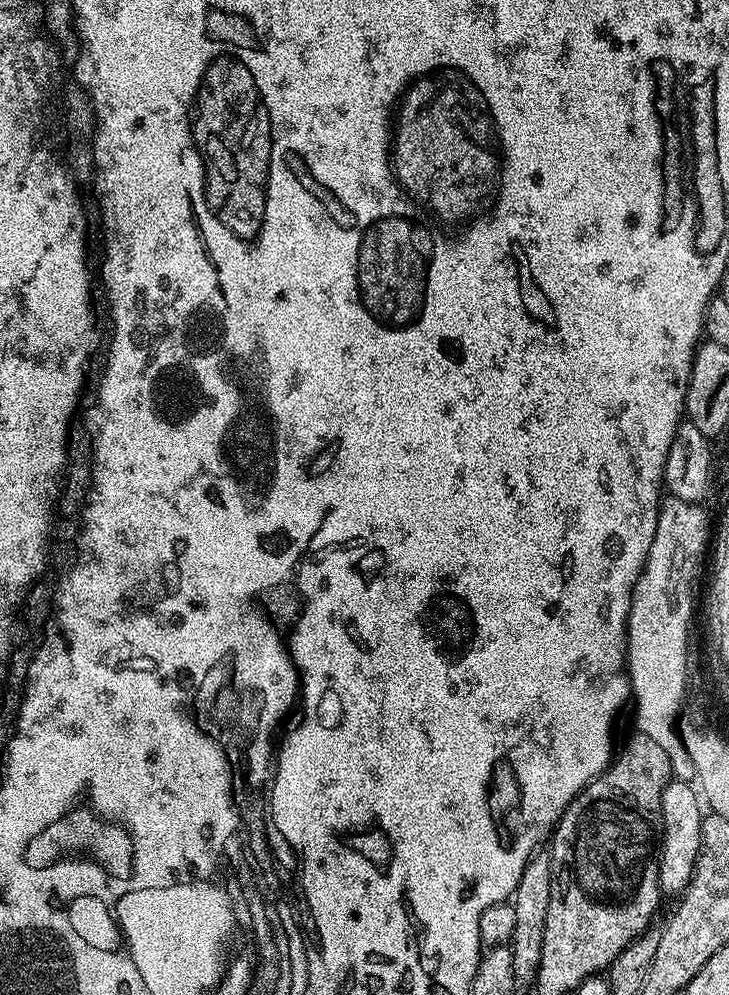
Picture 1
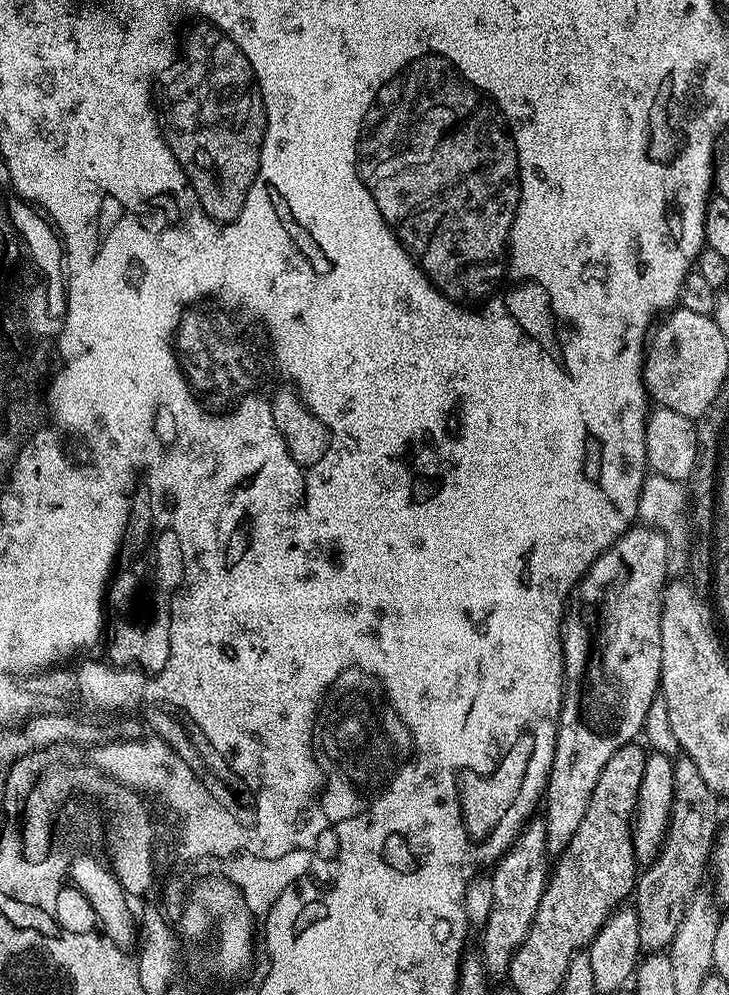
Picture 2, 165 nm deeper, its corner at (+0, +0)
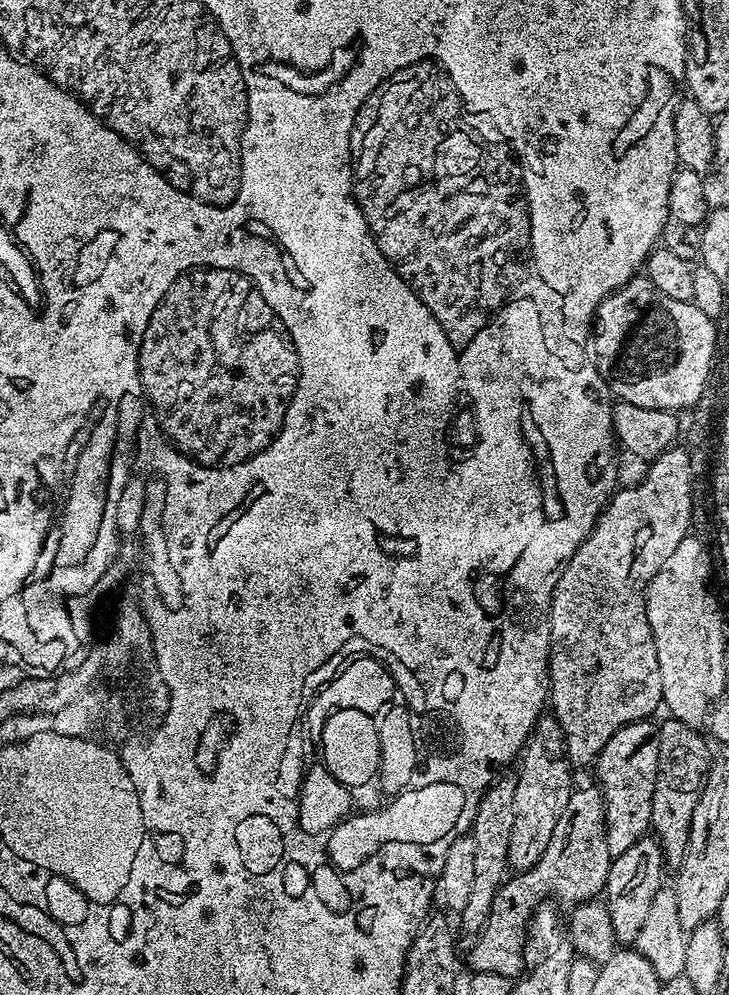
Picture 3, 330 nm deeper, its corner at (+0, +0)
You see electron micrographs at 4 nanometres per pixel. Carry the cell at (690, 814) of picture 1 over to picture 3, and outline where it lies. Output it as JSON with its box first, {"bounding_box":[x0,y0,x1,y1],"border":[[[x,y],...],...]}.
{"bounding_box":[598,720,660,857],"border":[[[639,720],[619,728],[615,738],[604,747],[598,757],[598,784],[604,798],[604,812],[608,818],[608,845],[613,857],[626,854],[640,840],[645,839],[646,833],[652,827],[660,729],[648,720]]]}

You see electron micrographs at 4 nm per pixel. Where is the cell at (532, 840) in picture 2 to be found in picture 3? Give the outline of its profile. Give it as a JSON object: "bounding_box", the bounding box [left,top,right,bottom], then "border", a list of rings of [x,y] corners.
{"bounding_box":[509,715,574,869],"border":[[[541,715],[522,753],[524,769],[520,772],[520,782],[514,787],[516,817],[510,837],[509,866],[535,869],[547,846],[551,835],[559,828],[568,812],[568,803],[574,791],[570,761],[564,750],[564,735],[555,715]]]}

